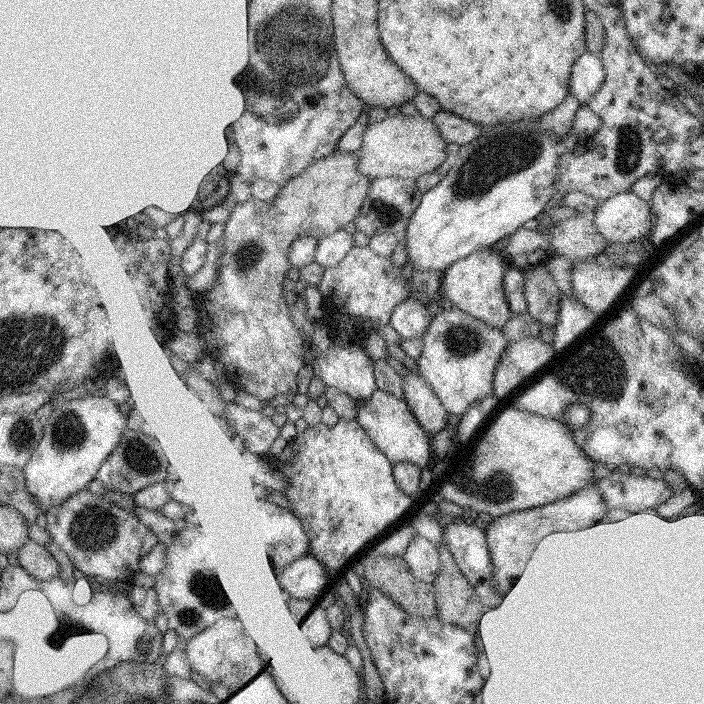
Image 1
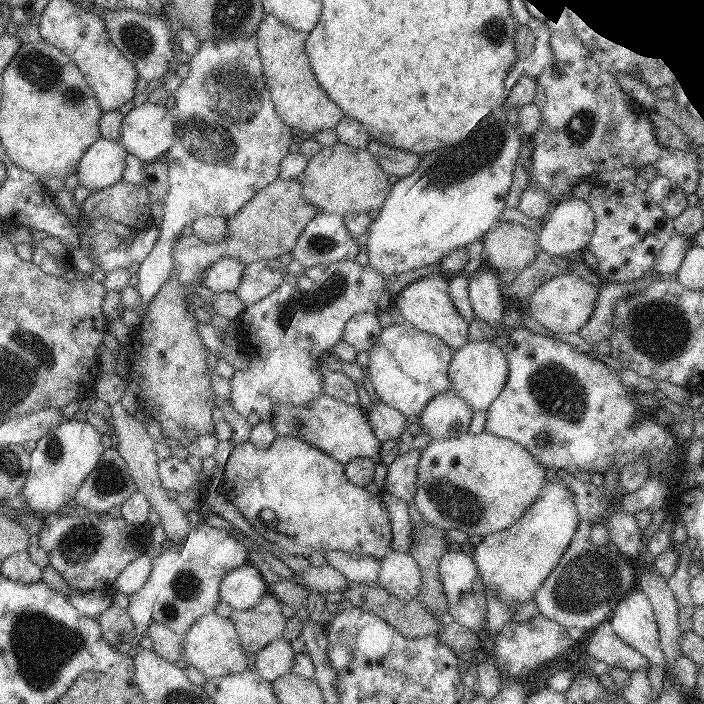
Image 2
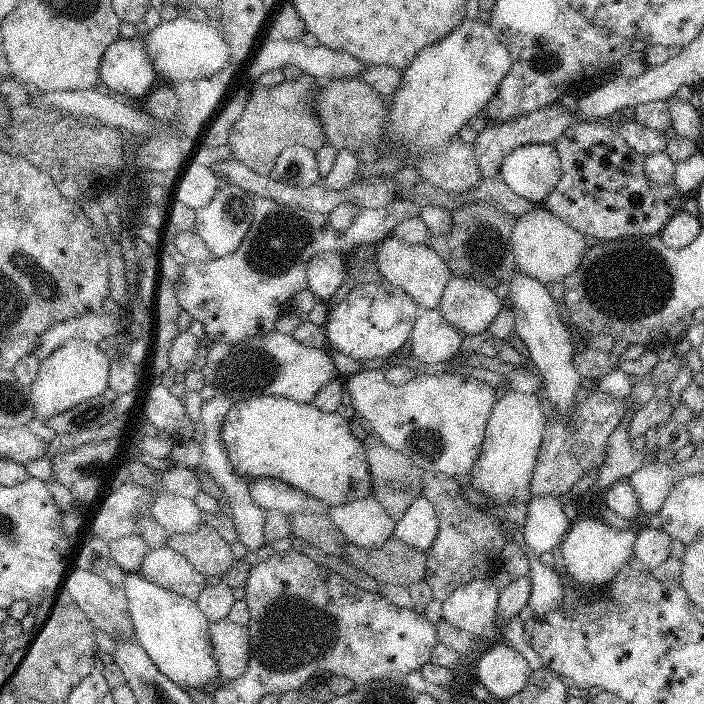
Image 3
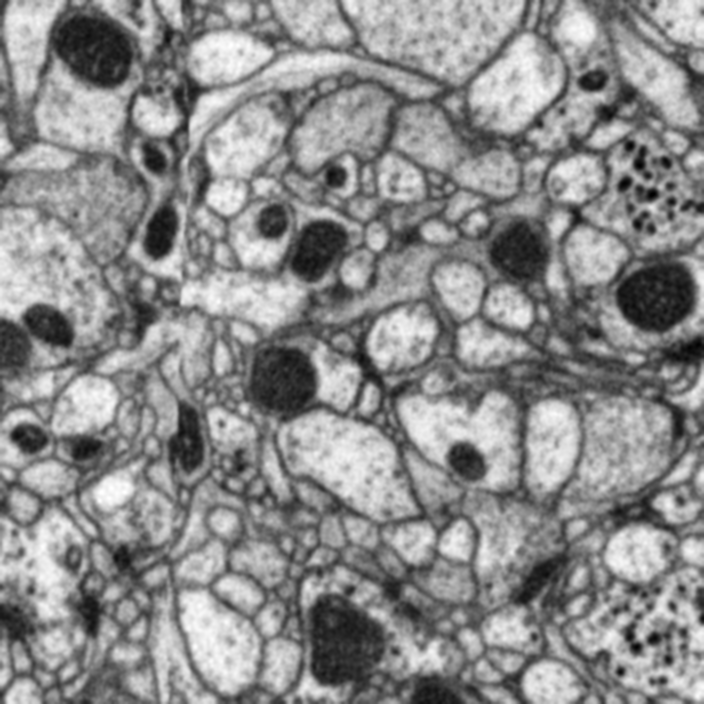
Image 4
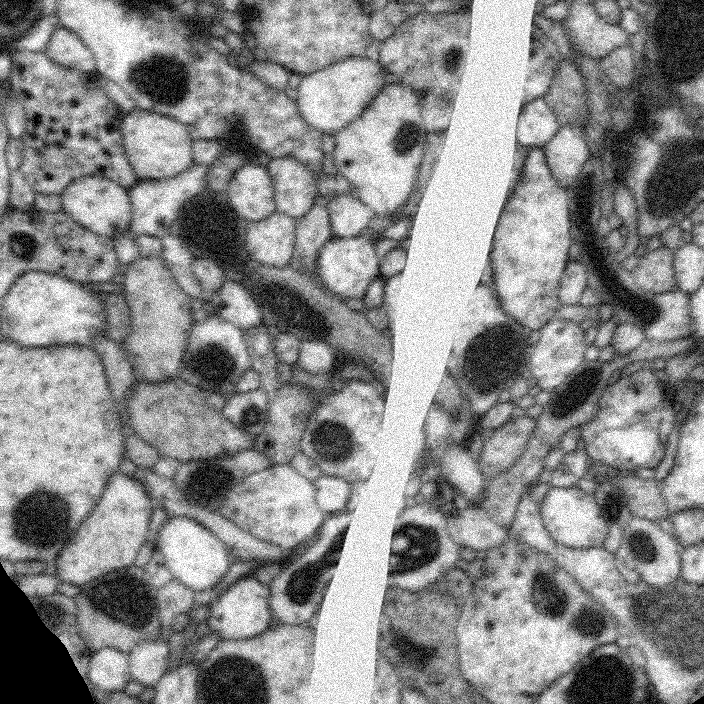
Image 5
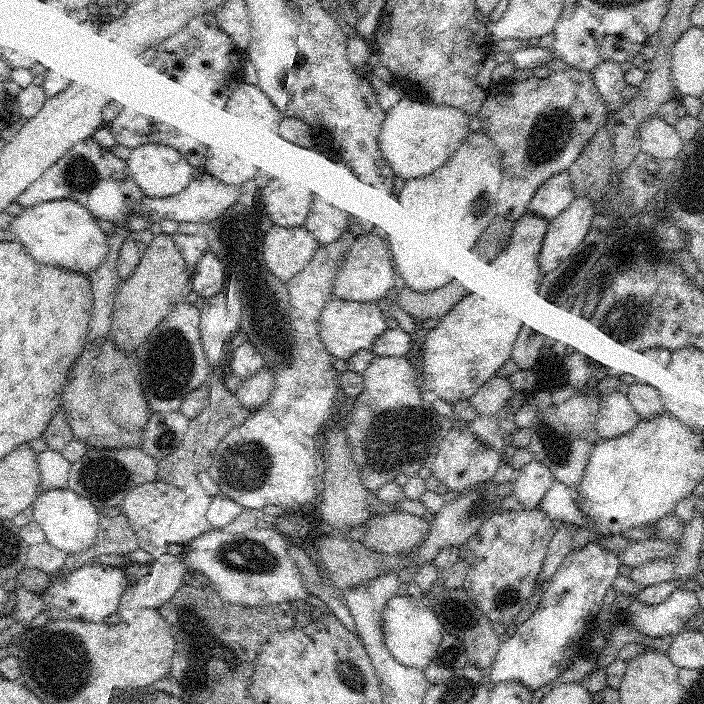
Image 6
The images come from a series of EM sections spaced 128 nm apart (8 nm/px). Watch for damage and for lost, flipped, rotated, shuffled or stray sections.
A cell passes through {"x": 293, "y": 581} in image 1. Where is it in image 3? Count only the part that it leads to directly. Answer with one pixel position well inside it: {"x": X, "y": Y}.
{"x": 177, "y": 515}

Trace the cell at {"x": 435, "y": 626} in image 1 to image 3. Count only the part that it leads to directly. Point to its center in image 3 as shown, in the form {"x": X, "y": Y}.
{"x": 304, "y": 622}

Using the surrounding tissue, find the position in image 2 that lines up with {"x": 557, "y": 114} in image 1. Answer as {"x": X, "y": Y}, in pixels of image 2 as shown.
{"x": 506, "y": 115}

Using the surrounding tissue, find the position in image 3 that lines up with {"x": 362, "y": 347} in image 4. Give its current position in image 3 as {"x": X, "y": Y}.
{"x": 323, "y": 339}

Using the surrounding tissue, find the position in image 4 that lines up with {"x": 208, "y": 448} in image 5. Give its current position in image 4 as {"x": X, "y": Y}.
{"x": 326, "y": 121}

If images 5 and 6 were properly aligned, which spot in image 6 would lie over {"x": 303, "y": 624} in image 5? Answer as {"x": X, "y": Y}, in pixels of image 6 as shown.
{"x": 155, "y": 607}

